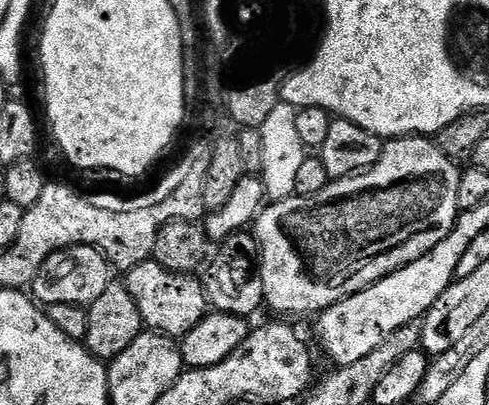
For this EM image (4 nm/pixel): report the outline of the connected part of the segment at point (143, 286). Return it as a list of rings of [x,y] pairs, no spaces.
[[[153,260],[136,264],[125,271],[124,285],[132,292],[136,308],[140,308],[142,325],[147,331],[164,334],[168,338],[181,340],[186,337],[208,313],[206,287],[203,279],[193,278],[190,272],[179,272],[164,268]]]

